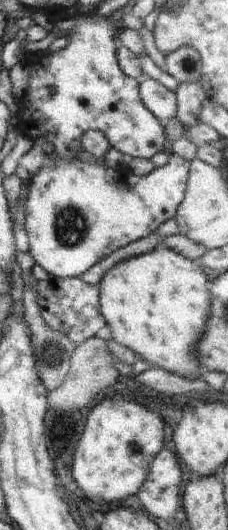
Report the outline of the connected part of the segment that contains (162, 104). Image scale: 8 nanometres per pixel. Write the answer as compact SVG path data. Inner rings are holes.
M148 79L139 84L139 95L144 106L159 120L177 118L177 98L175 92L161 82Z

